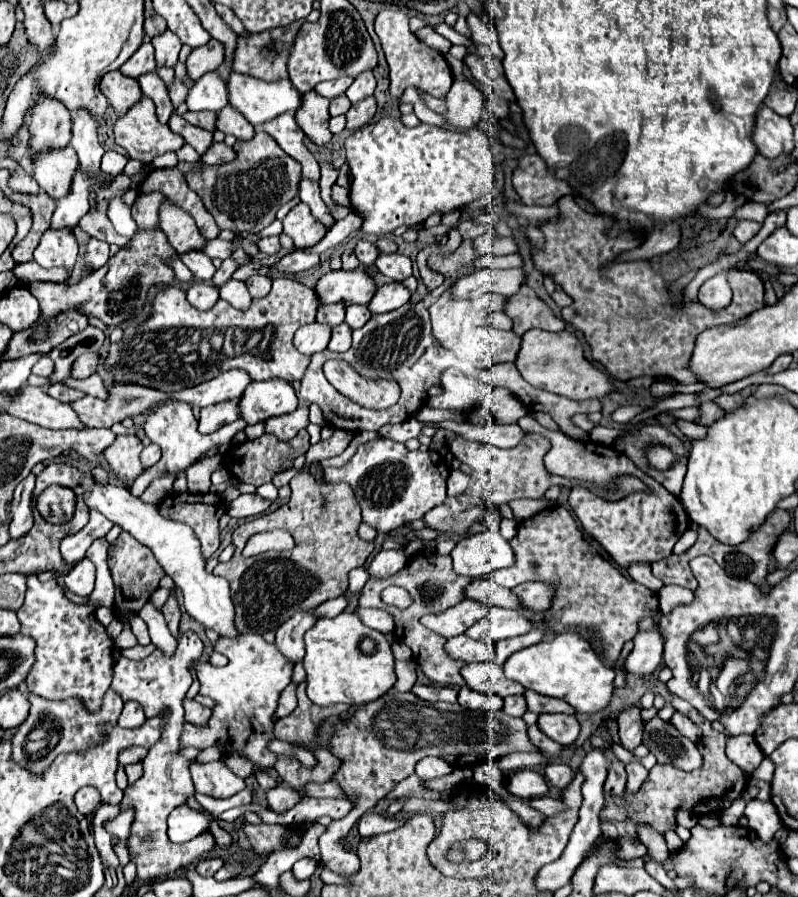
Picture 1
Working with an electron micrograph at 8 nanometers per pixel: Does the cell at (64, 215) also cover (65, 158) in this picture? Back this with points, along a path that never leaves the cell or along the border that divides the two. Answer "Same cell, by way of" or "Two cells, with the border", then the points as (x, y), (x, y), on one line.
Two cells, with the border (56, 200), (63, 199), (64, 196), (68, 195), (68, 192), (71, 192), (72, 180), (74, 179), (77, 169), (81, 167)

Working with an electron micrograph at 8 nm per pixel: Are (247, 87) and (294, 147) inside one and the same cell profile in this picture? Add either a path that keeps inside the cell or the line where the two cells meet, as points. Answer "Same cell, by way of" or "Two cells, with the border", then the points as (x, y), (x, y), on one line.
Two cells, with the border (260, 128), (260, 126), (263, 126), (263, 123), (278, 118), (279, 115), (286, 114), (286, 112), (293, 113)

